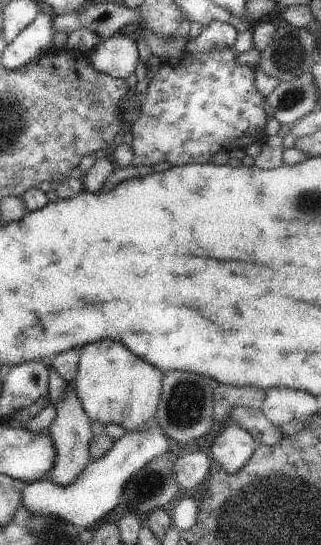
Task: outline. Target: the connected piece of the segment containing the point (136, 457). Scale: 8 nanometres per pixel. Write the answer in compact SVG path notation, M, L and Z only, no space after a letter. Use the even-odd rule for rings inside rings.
M156 423L147 432L126 432L103 458L90 462L72 485L62 487L44 478L26 486L23 489L23 506L31 516L55 517L82 529L93 529L106 513L126 499L123 494L132 476L172 446Z

